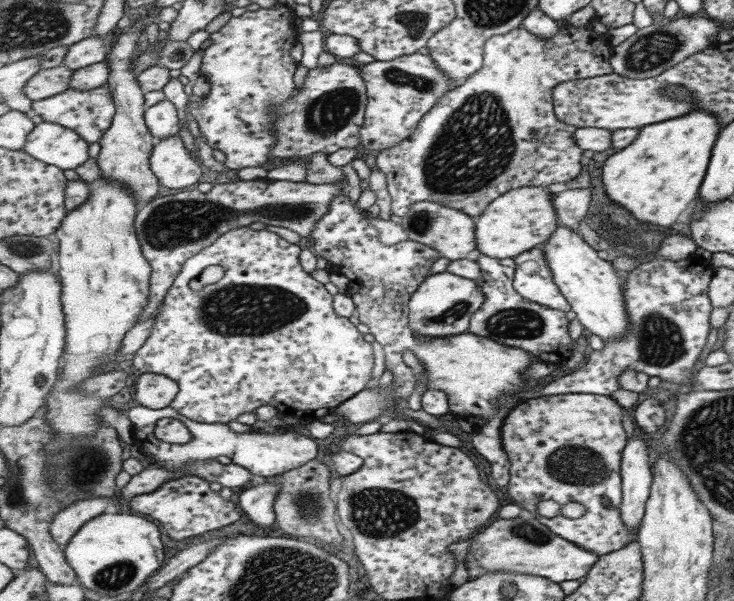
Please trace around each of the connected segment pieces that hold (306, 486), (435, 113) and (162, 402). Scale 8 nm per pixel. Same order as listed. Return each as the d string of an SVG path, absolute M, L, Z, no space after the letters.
M316 458L305 463L304 466L284 472L277 477L271 478L259 478L257 482L282 482L282 492L280 498L275 504L275 521L279 525L280 529L290 535L290 538L299 538L302 540L315 539L316 543L327 543L328 545L341 545L344 541L343 536L339 534L339 528L337 528L337 520L335 520L335 514L338 513L338 506L331 502L331 490L329 490L329 468L320 462Z
M564 18L560 22L560 32L553 39L541 39L530 34L525 28L517 29L513 33L501 34L492 37L485 44L484 66L473 76L464 80L455 90L449 90L436 106L433 106L428 114L421 118L422 122L418 130L405 142L399 142L393 148L387 148L376 154L376 164L386 176L387 189L391 196L391 211L396 218L401 218L409 213L409 210L417 204L417 202L439 202L443 206L464 211L469 216L480 216L485 212L488 206L499 198L501 195L523 186L543 186L548 187L554 182L569 182L573 178L577 178L583 172L583 154L585 149L577 143L576 136L578 127L564 124L556 115L555 102L553 100L553 88L557 87L561 82L567 82L575 79L593 78L614 73L612 59L615 50L607 40L606 35L597 34L591 26L575 27L569 20Z
M142 373L135 383L136 400L143 406L153 410L161 410L171 406L177 394L179 383L165 375Z

